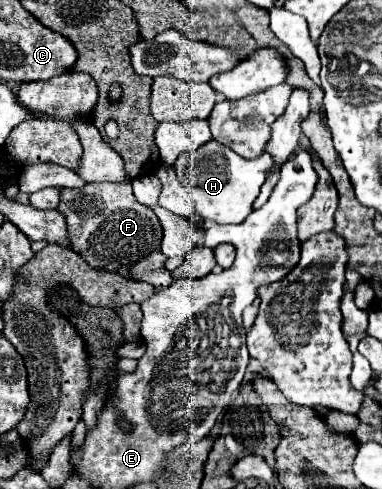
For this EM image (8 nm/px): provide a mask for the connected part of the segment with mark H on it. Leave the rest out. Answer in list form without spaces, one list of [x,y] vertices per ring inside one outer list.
[[[209,140],[199,150],[179,156],[179,160],[173,164],[179,182],[183,188],[187,188],[187,194],[195,202],[197,214],[217,224],[237,224],[247,218],[271,166],[273,160],[267,154],[261,154],[255,160],[247,160],[217,140]]]

